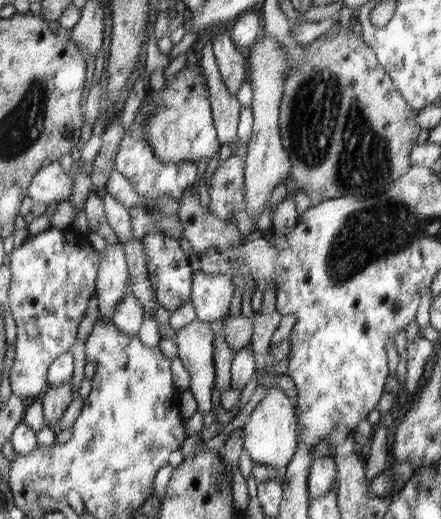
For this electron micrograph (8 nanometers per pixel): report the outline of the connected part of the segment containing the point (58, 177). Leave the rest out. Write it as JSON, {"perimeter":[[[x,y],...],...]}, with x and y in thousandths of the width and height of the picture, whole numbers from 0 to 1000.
{"perimeter":[[[116,312],[82,333],[66,356],[66,378],[75,387],[138,389],[156,385],[161,364],[166,364],[168,347],[156,341],[154,333],[143,329],[136,314]]]}

